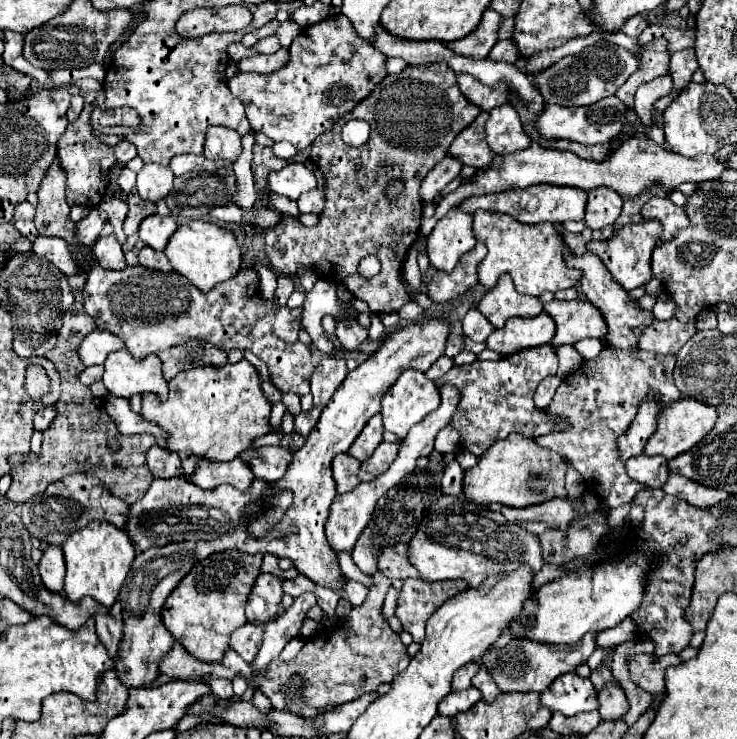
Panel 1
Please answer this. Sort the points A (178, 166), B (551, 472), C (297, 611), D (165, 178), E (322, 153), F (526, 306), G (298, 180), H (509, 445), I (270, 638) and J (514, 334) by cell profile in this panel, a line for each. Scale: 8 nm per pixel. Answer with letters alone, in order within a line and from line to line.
A
B H
C I
D
E
F
G
J

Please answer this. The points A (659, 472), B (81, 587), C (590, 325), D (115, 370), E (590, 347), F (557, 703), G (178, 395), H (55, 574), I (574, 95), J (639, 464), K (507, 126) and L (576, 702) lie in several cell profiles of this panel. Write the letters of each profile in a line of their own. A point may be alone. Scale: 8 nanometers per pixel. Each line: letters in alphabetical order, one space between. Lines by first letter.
A J
B
C
D
E
F L
G
H
I
K

